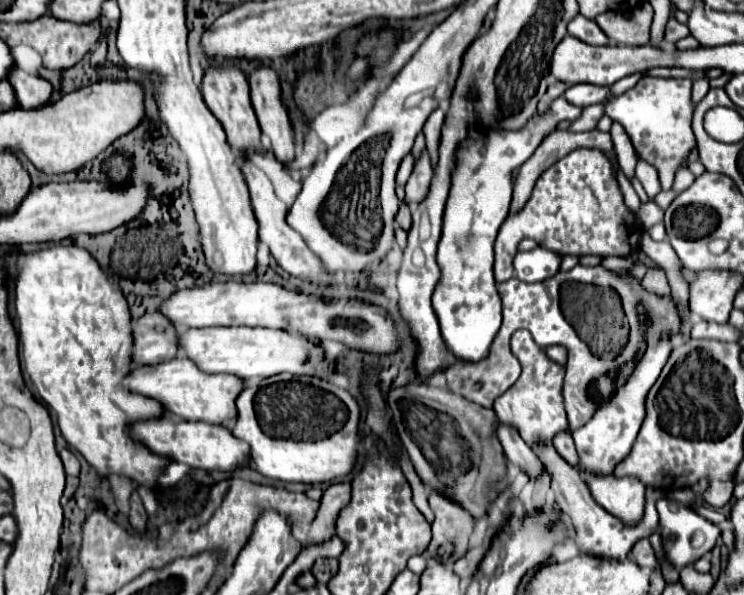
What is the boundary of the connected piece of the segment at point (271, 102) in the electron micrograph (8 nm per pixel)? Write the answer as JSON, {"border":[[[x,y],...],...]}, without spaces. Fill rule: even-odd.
{"border":[[[270,65],[258,67],[250,77],[252,107],[256,111],[262,135],[268,137],[268,145],[280,163],[294,161],[294,139],[288,113],[280,99],[280,79]]]}

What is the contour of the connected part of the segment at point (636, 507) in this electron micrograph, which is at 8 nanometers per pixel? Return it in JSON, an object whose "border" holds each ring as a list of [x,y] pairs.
{"border":[[[584,475],[592,497],[608,513],[618,517],[624,525],[638,525],[644,517],[646,487],[634,477],[614,477],[614,475]]]}

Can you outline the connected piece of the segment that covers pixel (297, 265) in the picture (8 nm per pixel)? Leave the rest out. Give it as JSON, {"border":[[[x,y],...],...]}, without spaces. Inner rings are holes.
{"border":[[[246,159],[242,163],[242,173],[246,177],[246,185],[248,185],[248,191],[250,191],[250,203],[252,203],[252,209],[254,209],[254,217],[258,221],[258,239],[264,241],[274,259],[278,261],[278,265],[288,271],[290,275],[296,275],[296,277],[304,277],[304,279],[310,279],[314,283],[334,283],[334,279],[330,275],[326,275],[322,271],[322,263],[318,257],[314,257],[314,253],[306,247],[306,243],[302,241],[302,237],[286,223],[286,205],[274,195],[274,187],[270,183],[270,179],[264,175],[264,171],[260,171],[250,159]]]}

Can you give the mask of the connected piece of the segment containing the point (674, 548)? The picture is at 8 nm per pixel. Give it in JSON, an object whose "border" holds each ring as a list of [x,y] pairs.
{"border":[[[658,499],[656,509],[660,513],[660,535],[662,535],[662,545],[664,545],[664,559],[674,565],[676,569],[682,569],[686,565],[692,565],[698,561],[702,555],[714,549],[716,541],[720,539],[720,527],[704,519],[692,509],[686,509],[682,503],[674,499]]]}

